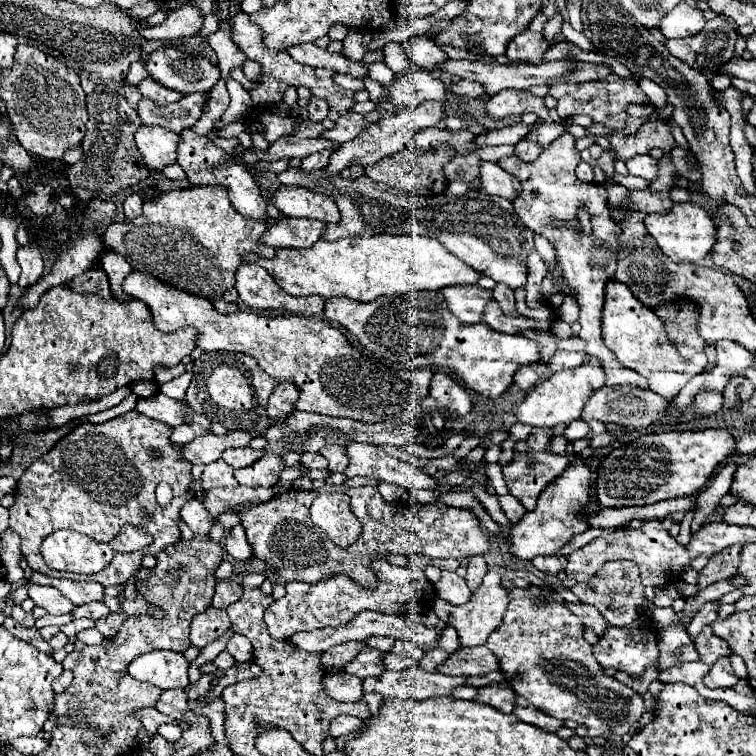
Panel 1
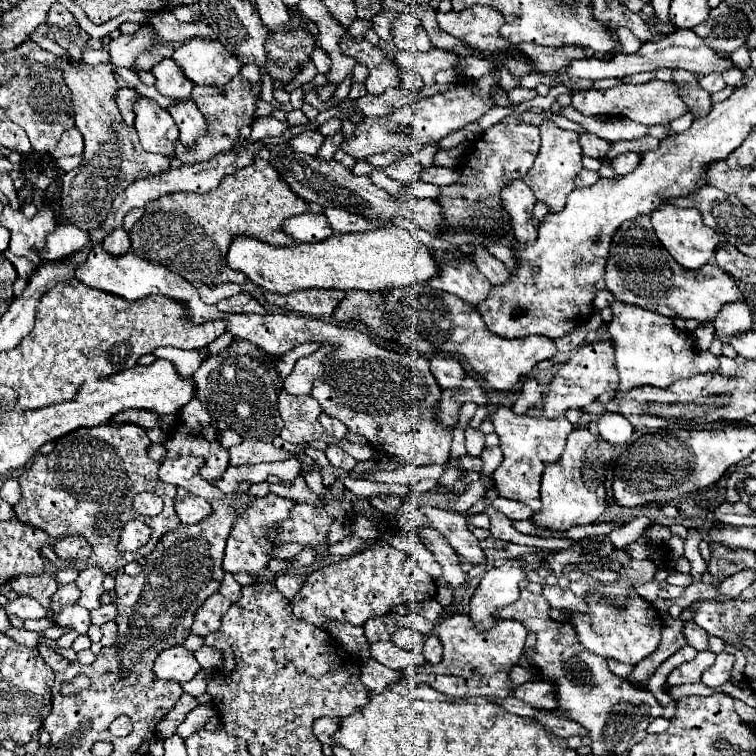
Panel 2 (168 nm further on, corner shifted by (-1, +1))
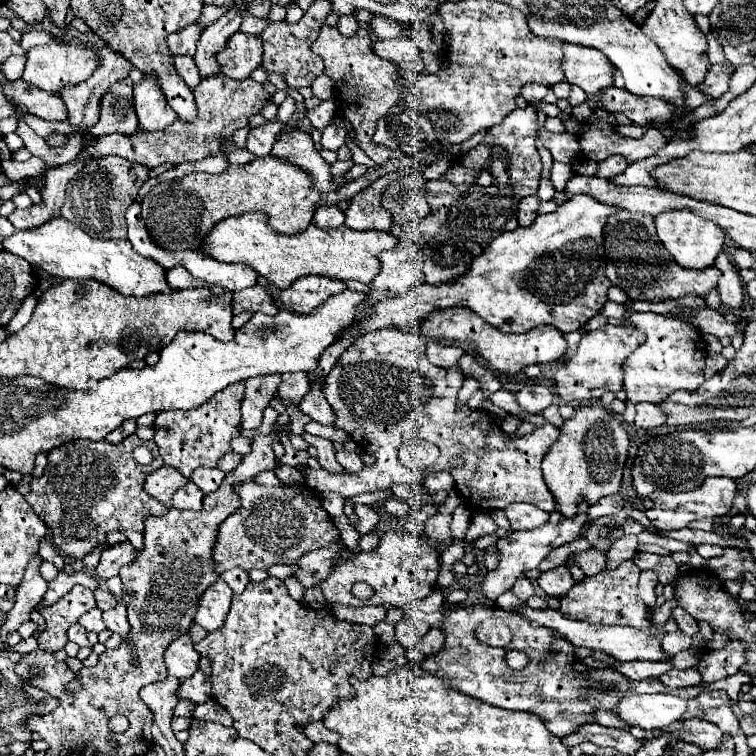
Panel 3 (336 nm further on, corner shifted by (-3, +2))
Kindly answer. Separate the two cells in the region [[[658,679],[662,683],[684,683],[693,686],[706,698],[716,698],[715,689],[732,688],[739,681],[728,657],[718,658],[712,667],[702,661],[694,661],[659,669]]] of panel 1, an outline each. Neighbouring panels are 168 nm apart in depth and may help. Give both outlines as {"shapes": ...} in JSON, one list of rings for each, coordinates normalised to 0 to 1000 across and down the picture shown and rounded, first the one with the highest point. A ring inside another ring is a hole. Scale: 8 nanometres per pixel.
{"shapes":[[[[963,869],[950,870],[947,878],[943,878],[937,892],[933,892],[930,905],[937,911],[956,913],[968,910],[978,901],[974,894]]],[[[918,874],[918,877],[899,877],[882,885],[872,885],[870,898],[876,903],[905,903],[909,907],[917,907],[927,921],[934,923],[947,923],[947,915],[937,911],[930,905],[933,892],[940,886],[929,874]]]]}

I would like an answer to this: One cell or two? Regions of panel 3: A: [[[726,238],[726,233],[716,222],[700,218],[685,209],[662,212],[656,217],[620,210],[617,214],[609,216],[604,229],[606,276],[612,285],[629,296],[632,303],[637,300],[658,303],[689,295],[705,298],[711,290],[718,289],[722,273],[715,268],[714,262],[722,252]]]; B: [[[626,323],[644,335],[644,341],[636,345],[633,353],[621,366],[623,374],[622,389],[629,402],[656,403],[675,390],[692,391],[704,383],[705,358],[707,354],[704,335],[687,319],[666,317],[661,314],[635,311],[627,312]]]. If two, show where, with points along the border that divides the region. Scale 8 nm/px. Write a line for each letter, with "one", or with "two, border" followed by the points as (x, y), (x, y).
A: two, border (654, 217), (653, 222), (656, 236), (668, 253), (680, 265), (694, 269), (713, 265)
B: one

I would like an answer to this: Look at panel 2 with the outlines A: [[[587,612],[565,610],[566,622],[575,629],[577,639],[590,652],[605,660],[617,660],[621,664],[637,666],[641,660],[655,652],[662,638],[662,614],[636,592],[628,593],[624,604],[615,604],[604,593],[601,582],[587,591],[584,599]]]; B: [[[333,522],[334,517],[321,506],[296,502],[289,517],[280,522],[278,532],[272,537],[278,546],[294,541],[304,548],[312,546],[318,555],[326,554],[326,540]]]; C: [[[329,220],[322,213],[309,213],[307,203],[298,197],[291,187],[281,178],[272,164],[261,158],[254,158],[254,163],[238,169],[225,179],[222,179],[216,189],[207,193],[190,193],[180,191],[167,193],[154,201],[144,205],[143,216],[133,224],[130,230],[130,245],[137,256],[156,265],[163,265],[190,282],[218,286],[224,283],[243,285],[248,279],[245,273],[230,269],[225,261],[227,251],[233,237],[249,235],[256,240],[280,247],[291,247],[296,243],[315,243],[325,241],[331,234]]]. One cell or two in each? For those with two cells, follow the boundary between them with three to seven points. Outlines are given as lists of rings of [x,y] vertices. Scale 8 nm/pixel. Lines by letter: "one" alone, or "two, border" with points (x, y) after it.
A: one
B: one
C: two, border (307, 212), (295, 214), (282, 224), (282, 228), (296, 242)

